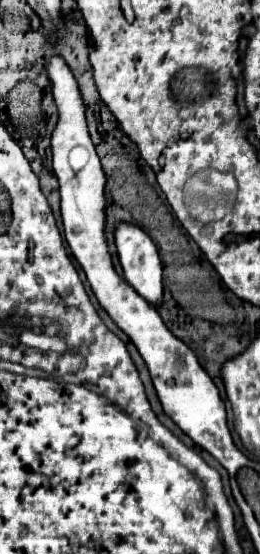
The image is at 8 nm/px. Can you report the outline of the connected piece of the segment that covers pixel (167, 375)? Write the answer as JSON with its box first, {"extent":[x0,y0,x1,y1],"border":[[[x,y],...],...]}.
{"extent":[48,56,240,472],"border":[[[52,56],[48,60],[48,78],[52,82],[54,100],[60,114],[58,126],[52,132],[52,154],[54,154],[54,174],[60,182],[62,222],[64,222],[66,242],[74,258],[78,260],[78,264],[84,268],[100,306],[106,308],[106,312],[112,316],[118,328],[124,334],[128,334],[128,338],[136,344],[138,352],[142,354],[164,412],[180,426],[184,434],[188,434],[198,446],[210,452],[230,472],[228,452],[240,452],[240,450],[234,446],[230,430],[226,426],[226,408],[218,388],[214,386],[206,370],[202,370],[194,352],[182,340],[170,334],[162,318],[158,318],[158,312],[154,310],[154,306],[150,306],[132,286],[128,286],[128,282],[124,282],[112,266],[110,252],[106,248],[106,236],[104,236],[106,176],[102,172],[94,144],[88,136],[86,118],[84,118],[84,102],[80,98],[78,84],[68,64],[64,62],[64,58]]]}

